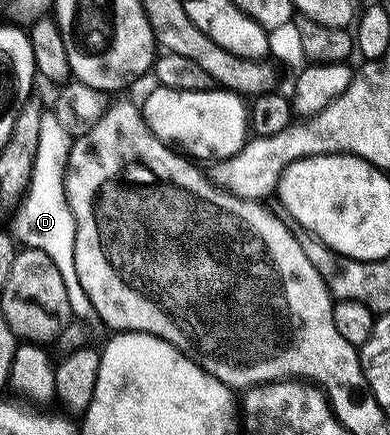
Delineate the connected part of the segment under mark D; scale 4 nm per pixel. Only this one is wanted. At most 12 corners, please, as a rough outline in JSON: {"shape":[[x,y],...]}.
{"shape":[[46,112],[16,238],[44,252],[68,288],[71,315],[98,313],[76,272],[66,199],[72,134]]}

